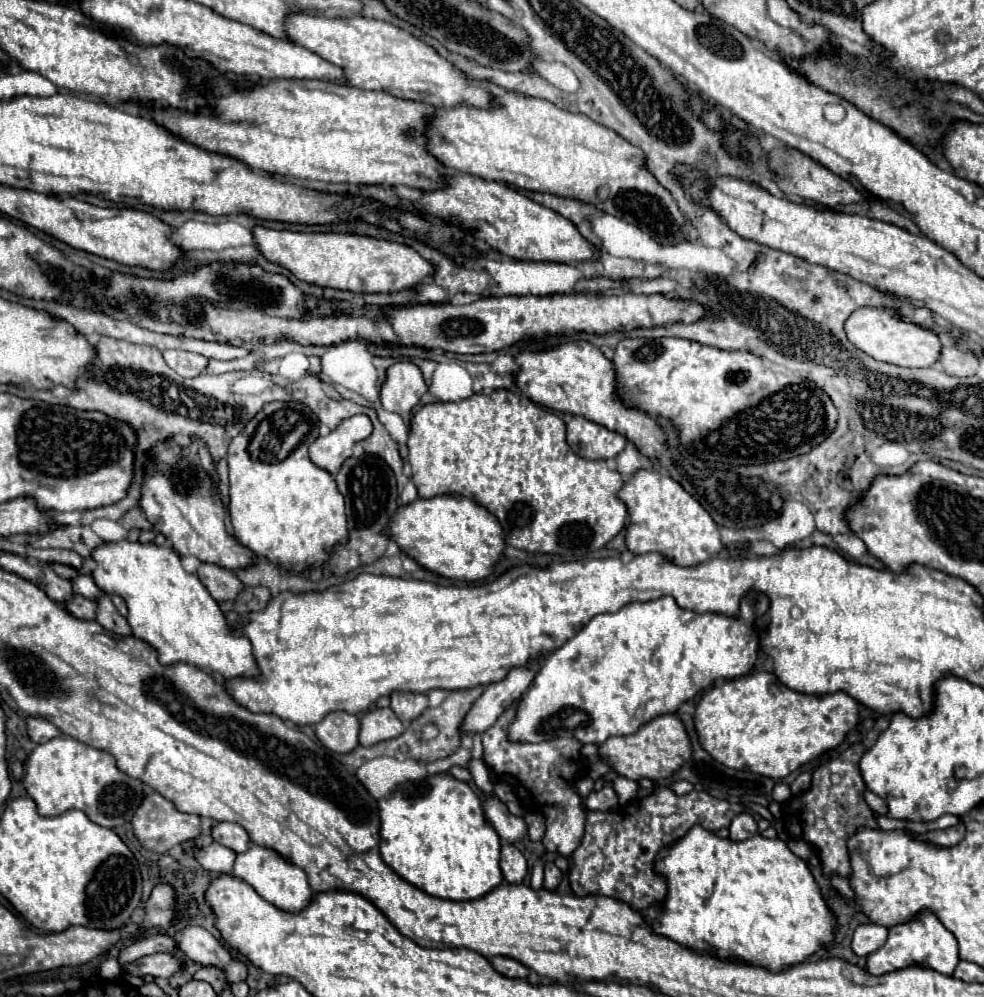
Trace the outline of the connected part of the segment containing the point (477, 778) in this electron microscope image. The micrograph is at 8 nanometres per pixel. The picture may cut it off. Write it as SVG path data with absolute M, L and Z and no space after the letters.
M471 759L469 765L467 765L467 769L469 769L475 785L477 785L485 795L491 795L491 789L493 789L493 787L491 787L491 779L489 779L489 773L487 773L485 763L483 763L481 759Z

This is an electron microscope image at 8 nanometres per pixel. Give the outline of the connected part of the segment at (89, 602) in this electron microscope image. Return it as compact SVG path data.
M75 595L65 603L65 609L79 619L93 619L93 611L97 611L97 603L93 599L85 599L83 595Z

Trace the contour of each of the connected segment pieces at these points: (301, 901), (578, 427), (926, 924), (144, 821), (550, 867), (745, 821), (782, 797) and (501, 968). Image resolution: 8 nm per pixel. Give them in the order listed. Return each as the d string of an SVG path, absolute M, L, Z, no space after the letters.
M251 845L247 849L247 853L237 855L235 865L233 865L233 875L243 879L245 883L249 883L265 901L269 901L271 905L275 905L281 911L289 911L289 913L303 911L313 897L311 887L307 883L307 875L299 867L295 867L293 863L279 857L275 851L259 847L259 845Z
M575 415L567 423L567 443L577 455L585 459L609 459L625 449L627 439L605 429L603 425Z
M929 911L921 913L915 921L905 925L895 925L889 929L887 943L877 949L873 955L867 957L867 973L869 975L885 975L891 971L899 971L911 965L931 967L943 975L953 975L955 967L959 963L959 951L957 951L957 939L951 931L943 927L943 923Z
M157 791L145 793L141 805L137 807L137 811L131 819L131 825L133 825L133 833L139 839L141 847L145 847L147 851L155 851L155 853L165 853L169 849L173 849L175 845L181 845L185 841L193 841L201 833L201 825L199 825L197 815L181 813L169 799L165 799Z
M545 863L545 879L543 879L543 889L557 889L559 883L561 883L561 877L563 873L555 867L555 863Z
M747 813L737 815L729 827L729 839L731 841L745 841L747 837L753 837L753 835L757 835L757 823L753 821L753 817Z
M782 782L777 783L771 793L772 800L778 803L789 800L791 796L790 787Z
M497 955L491 959L491 965L501 973L501 975L507 975L507 977L527 977L529 975L529 967L525 967L523 963L511 959L511 957L503 957L503 955Z

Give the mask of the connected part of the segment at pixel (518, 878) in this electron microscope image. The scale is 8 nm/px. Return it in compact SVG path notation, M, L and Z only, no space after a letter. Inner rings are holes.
M505 845L501 849L501 871L503 871L503 879L511 885L517 885L525 879L527 861L515 845Z

